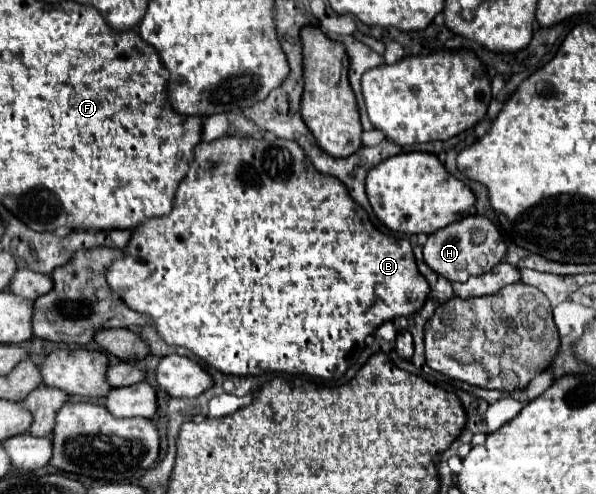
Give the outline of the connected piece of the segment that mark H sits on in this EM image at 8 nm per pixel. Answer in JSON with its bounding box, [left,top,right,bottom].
[423,215,505,281]

